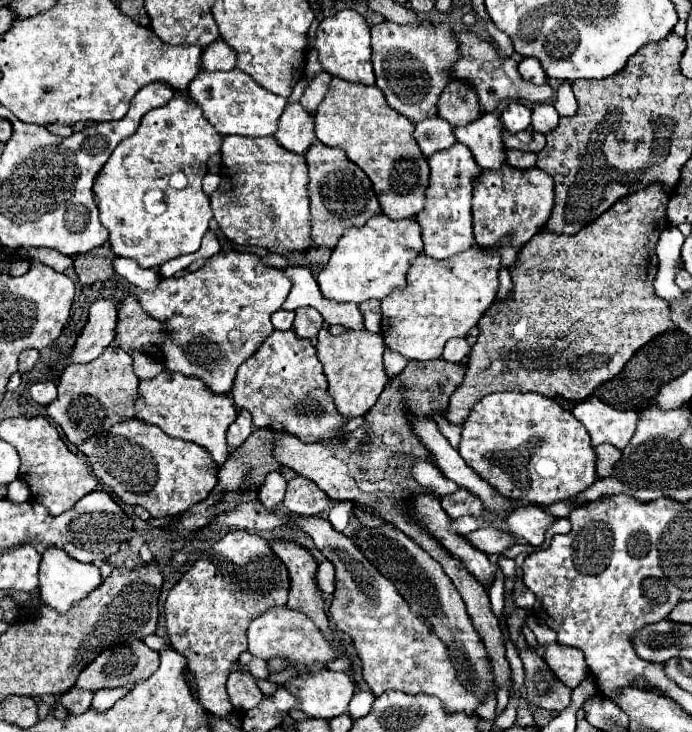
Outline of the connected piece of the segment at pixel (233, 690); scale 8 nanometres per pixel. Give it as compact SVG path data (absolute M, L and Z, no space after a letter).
M231 672L227 678L227 694L233 704L233 708L247 712L255 708L261 700L263 694L255 684L255 678L245 674L245 672Z

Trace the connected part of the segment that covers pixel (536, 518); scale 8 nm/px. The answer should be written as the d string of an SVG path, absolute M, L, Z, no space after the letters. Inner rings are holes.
M529 504L509 512L505 518L505 526L517 540L523 540L531 546L541 546L545 540L547 526L551 526L553 520L555 518L551 514Z

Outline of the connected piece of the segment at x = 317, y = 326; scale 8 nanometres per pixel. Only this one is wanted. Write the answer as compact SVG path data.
M297 308L295 310L295 322L293 322L293 332L301 338L315 338L319 334L319 330L323 328L323 318L317 310L313 308Z

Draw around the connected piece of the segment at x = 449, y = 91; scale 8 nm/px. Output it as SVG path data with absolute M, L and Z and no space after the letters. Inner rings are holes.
M449 82L439 96L437 116L447 120L451 126L465 126L477 120L479 118L477 94L463 82Z

